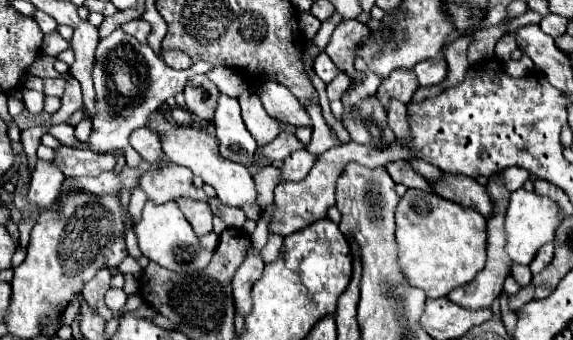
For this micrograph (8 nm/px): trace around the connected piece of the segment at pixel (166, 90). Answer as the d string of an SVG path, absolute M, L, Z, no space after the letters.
M121 28L111 32L107 38L99 40L99 54L109 60L125 60L129 62L95 62L99 68L93 68L93 82L95 82L95 102L97 114L93 116L93 132L89 136L91 152L107 154L109 150L125 150L129 146L129 136L133 130L147 124L149 116L159 110L159 106L179 92L187 80L195 74L207 74L217 66L227 64L211 64L211 62L195 62L189 70L173 70L169 68L147 44L141 44L133 36L127 36Z

